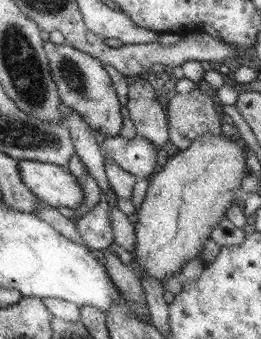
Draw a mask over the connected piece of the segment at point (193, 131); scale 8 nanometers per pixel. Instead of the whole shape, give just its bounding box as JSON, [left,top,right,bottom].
[168,87,223,151]

